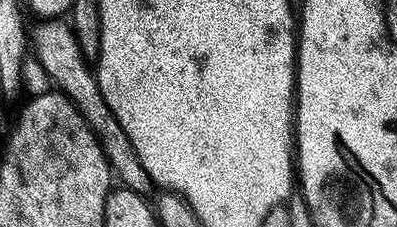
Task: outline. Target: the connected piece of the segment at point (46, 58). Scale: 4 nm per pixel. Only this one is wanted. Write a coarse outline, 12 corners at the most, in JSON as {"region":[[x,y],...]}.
{"region":[[72,26],[32,28],[50,84],[97,135],[120,186],[152,196],[123,125],[99,89]]}

